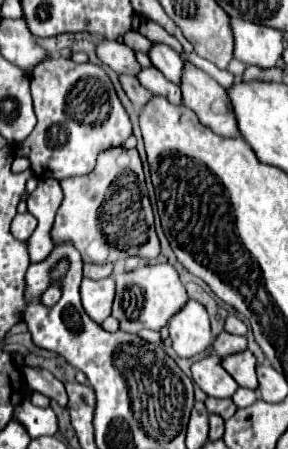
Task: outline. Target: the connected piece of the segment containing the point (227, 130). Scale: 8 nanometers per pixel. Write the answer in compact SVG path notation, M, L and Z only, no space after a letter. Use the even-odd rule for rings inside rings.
M186 64L180 78L180 90L182 104L190 108L204 126L220 136L238 136L230 100L214 78L210 78L200 68Z

